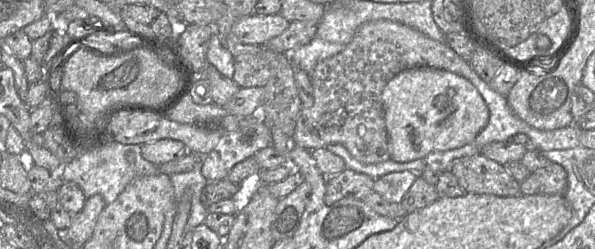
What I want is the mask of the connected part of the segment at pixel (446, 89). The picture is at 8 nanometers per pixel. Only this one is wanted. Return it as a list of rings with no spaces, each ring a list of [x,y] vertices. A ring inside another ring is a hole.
[[[419,66],[395,75],[382,91],[382,105],[388,134],[390,159],[410,162],[432,151],[446,151],[467,145],[489,120],[489,110],[477,88],[453,72]]]

